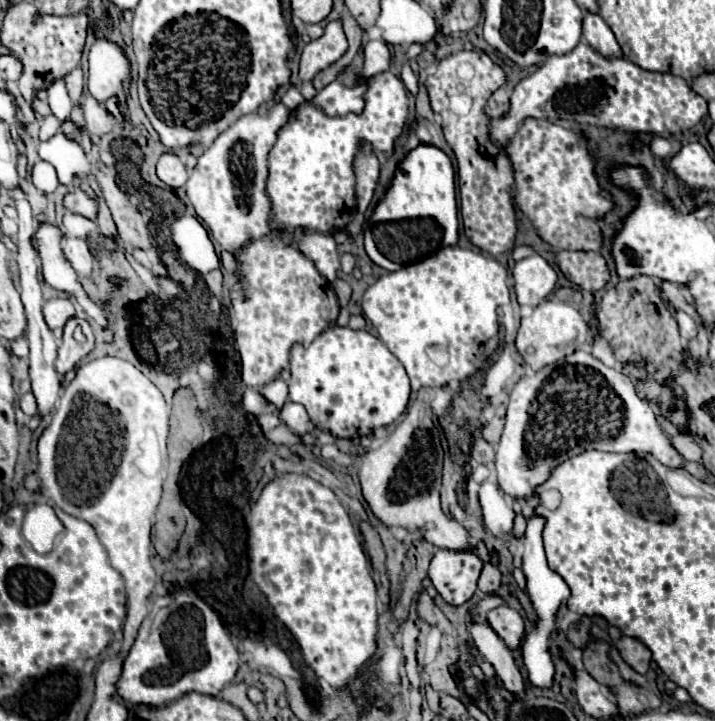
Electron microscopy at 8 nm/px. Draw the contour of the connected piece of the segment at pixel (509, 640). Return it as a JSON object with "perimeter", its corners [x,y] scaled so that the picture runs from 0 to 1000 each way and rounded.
{"perimeter":[[[695,840],[681,849],[681,865],[695,877],[695,882],[706,890],[712,902],[726,899],[734,879],[734,865],[723,846],[712,840]]]}

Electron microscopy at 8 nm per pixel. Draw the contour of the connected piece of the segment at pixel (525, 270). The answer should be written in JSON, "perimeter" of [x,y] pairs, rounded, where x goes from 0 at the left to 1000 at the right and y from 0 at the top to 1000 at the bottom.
{"perimeter":[[[754,352],[726,361],[715,380],[720,388],[723,419],[729,424],[757,422],[771,408],[771,402],[776,399],[776,391],[779,391],[776,374]]]}

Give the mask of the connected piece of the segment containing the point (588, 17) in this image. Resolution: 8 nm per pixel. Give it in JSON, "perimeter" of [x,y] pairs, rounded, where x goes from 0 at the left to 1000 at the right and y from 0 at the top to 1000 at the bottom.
{"perimeter":[[[821,17],[815,28],[815,53],[821,61],[846,80],[869,80],[871,72],[855,44],[855,39],[843,31],[841,22]]]}

